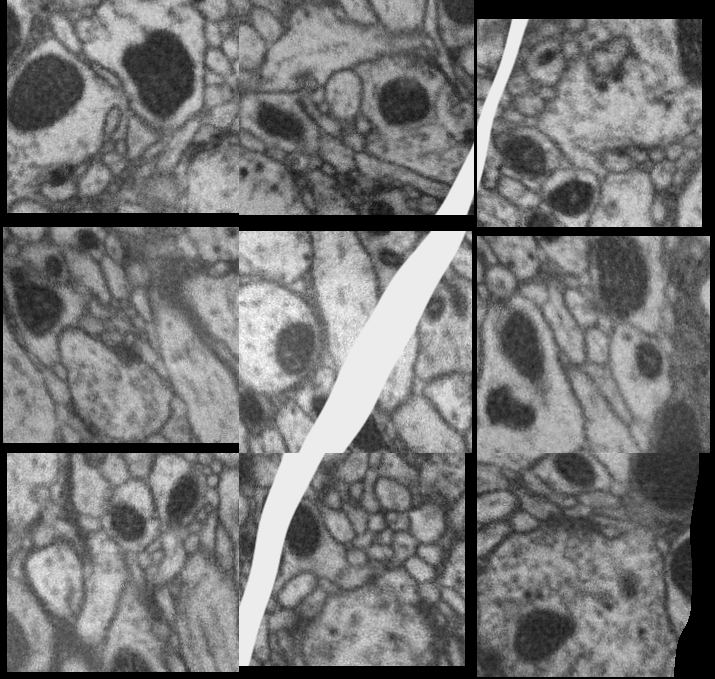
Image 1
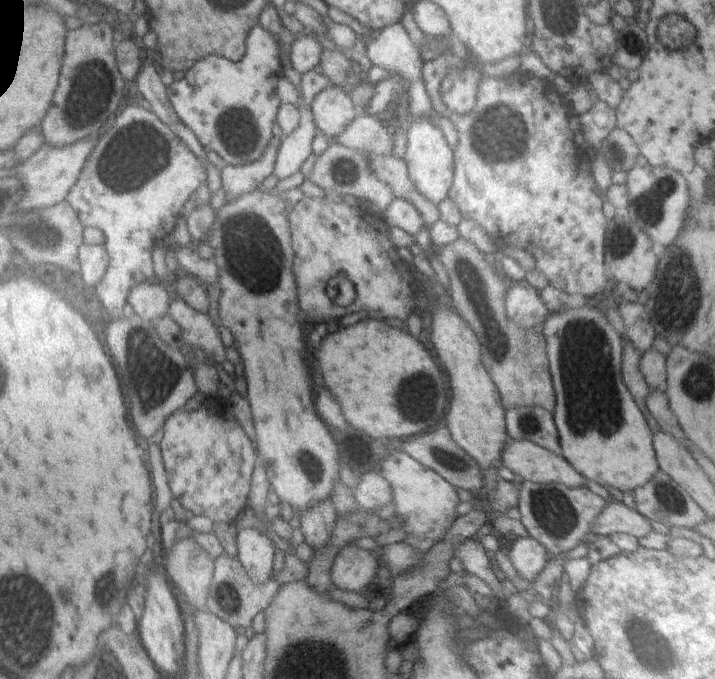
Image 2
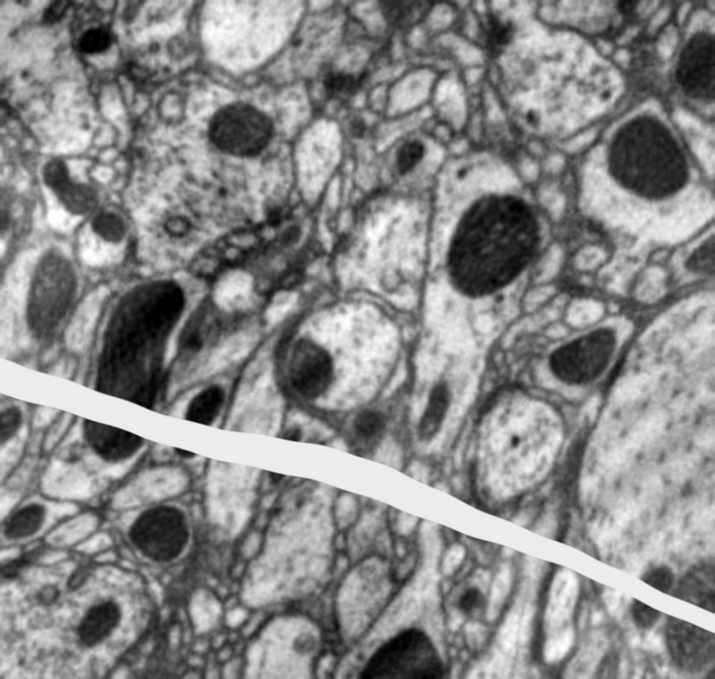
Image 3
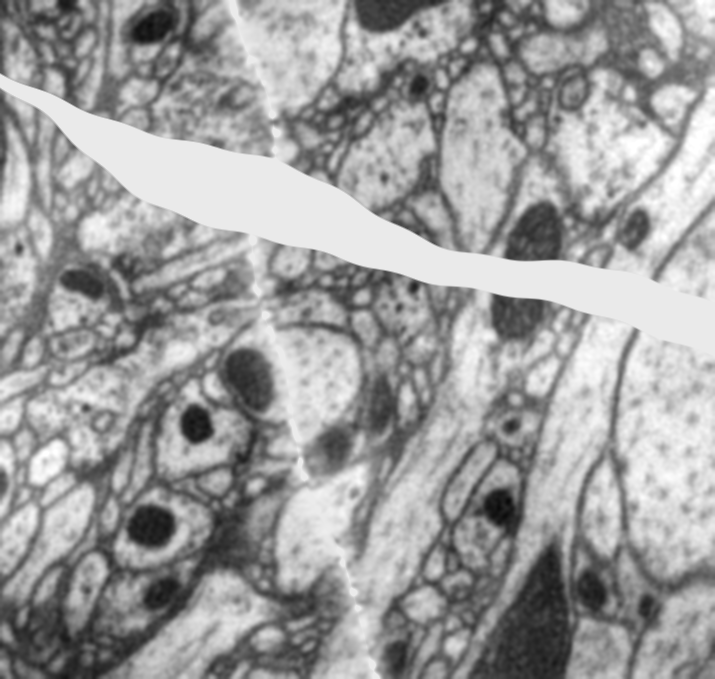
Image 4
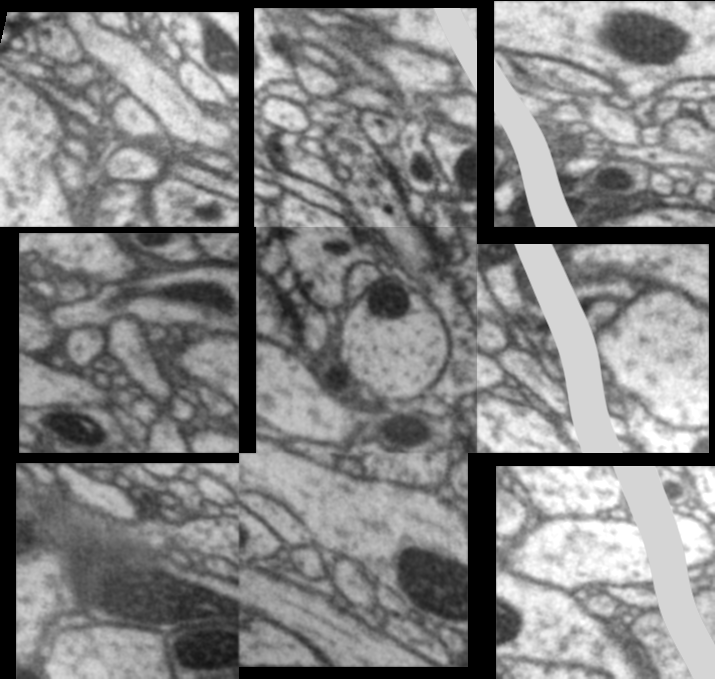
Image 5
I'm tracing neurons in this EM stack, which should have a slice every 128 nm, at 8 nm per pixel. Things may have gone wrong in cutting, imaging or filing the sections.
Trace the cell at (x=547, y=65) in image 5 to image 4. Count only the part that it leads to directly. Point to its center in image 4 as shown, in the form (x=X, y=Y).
(x=16, y=178)

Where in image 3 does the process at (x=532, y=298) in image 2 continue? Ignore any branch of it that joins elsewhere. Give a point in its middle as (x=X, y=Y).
(x=233, y=294)

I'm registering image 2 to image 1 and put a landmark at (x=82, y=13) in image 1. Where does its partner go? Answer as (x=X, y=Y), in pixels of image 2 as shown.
(x=171, y=78)

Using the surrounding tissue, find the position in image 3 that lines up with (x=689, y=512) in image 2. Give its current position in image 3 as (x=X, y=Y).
(x=22, y=519)

